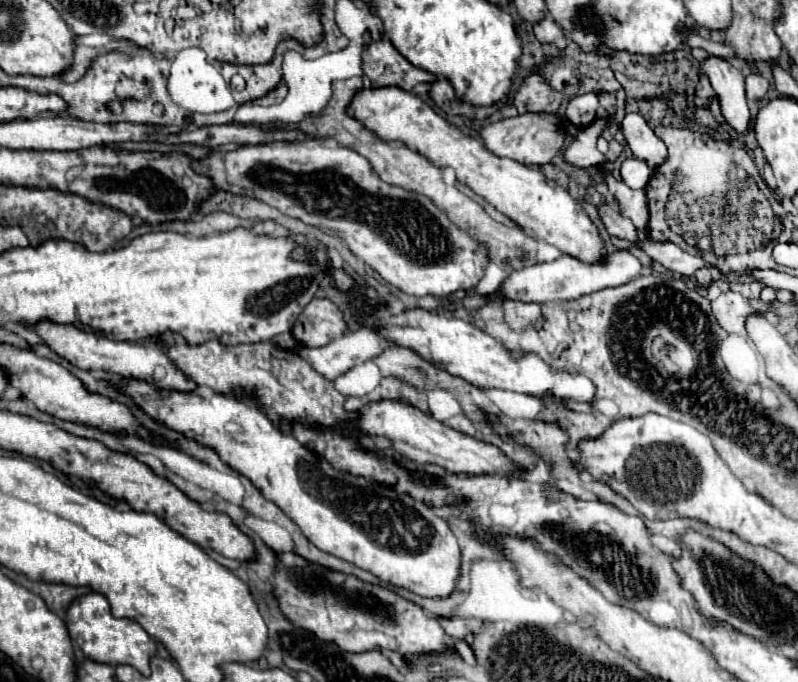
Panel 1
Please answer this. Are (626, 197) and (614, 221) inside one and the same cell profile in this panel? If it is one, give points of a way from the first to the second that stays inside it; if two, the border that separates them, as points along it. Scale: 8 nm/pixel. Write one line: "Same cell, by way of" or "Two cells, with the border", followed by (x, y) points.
Two cells, with the border (615, 203), (618, 204), (618, 208), (620, 209), (621, 215), (627, 216), (629, 219), (631, 219), (637, 230)

